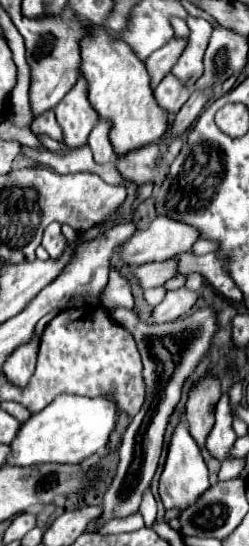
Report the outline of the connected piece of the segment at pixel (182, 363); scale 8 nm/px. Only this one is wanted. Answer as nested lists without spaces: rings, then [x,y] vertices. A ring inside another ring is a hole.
[[[213,307],[197,309],[185,319],[175,319],[163,325],[147,325],[139,321],[139,317],[133,311],[127,309],[115,309],[113,319],[127,331],[131,331],[131,335],[135,337],[137,349],[143,359],[145,403],[141,405],[141,411],[131,419],[131,425],[123,435],[119,447],[117,473],[103,495],[103,511],[99,515],[101,525],[105,525],[113,517],[127,517],[139,509],[141,495],[151,485],[151,479],[157,471],[165,429],[169,425],[171,413],[175,411],[181,399],[183,383],[207,355],[209,345],[217,333],[217,311]]]

